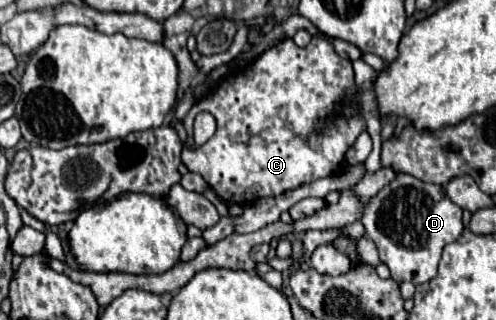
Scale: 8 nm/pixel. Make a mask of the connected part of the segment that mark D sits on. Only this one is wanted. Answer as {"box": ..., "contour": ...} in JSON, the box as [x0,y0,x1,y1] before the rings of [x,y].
{"box":[361,175,463,285],"contour":[[[399,175],[367,203],[361,223],[377,245],[381,261],[391,269],[391,279],[421,285],[437,275],[443,247],[461,237],[461,213],[463,209],[451,203],[441,185],[425,183],[411,175]]]}

